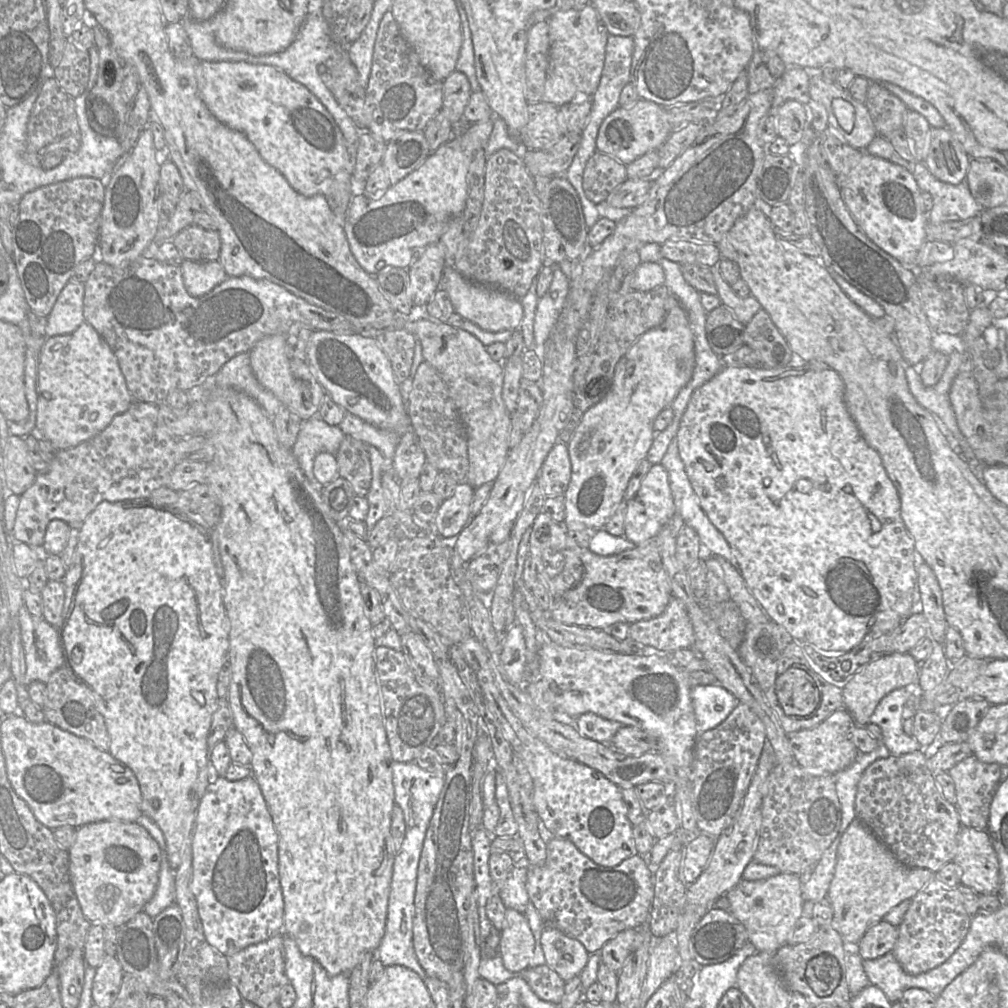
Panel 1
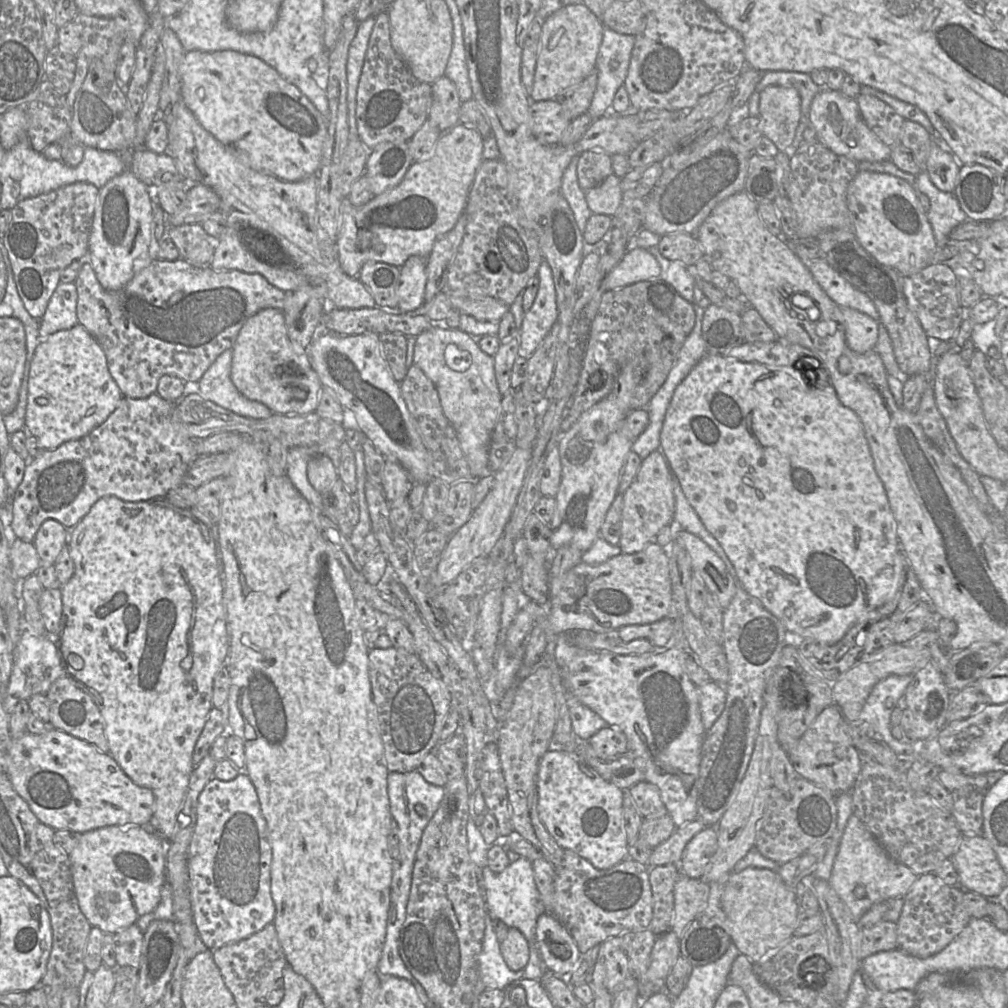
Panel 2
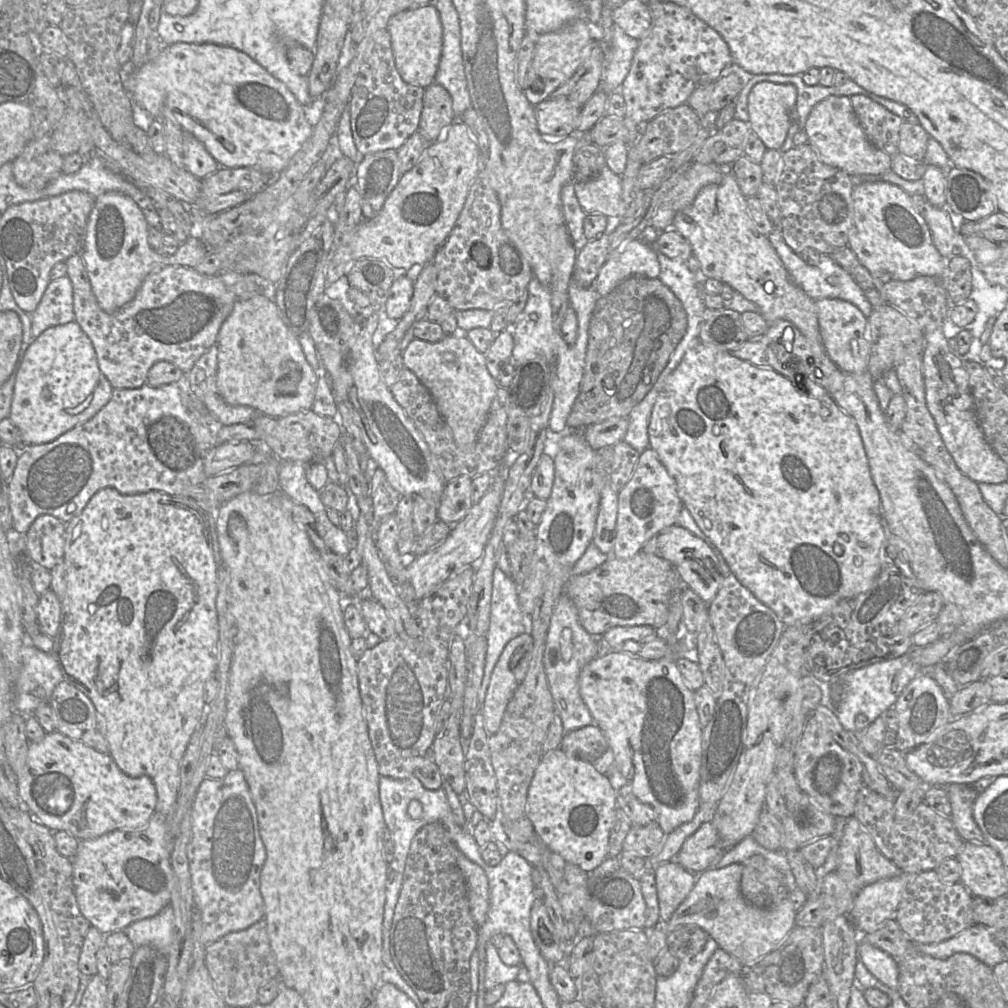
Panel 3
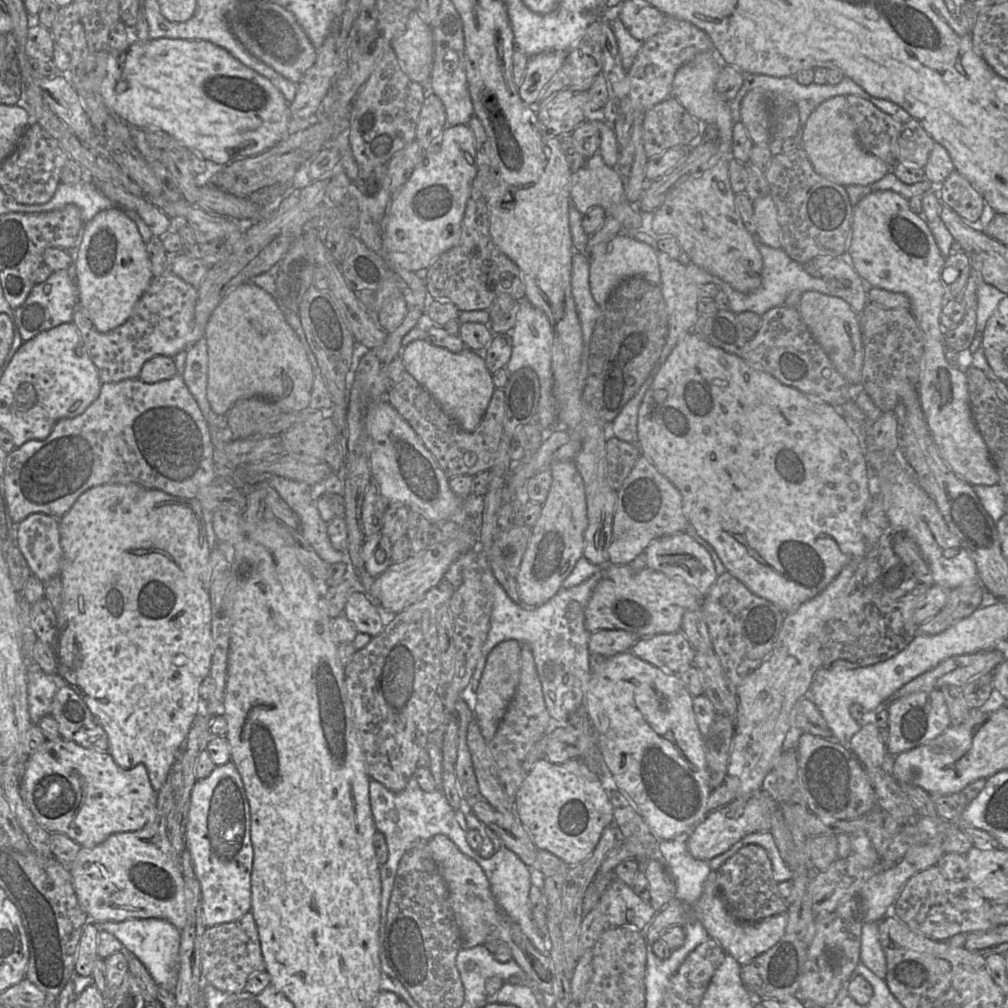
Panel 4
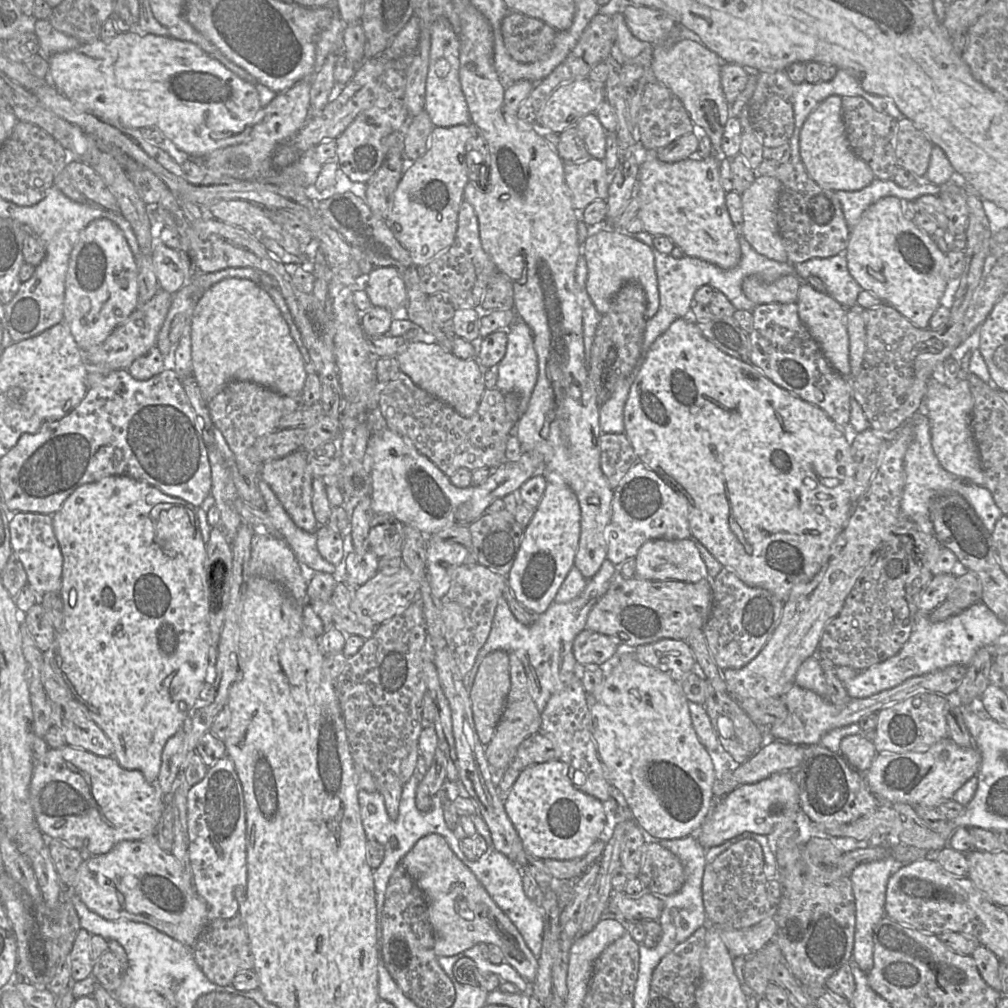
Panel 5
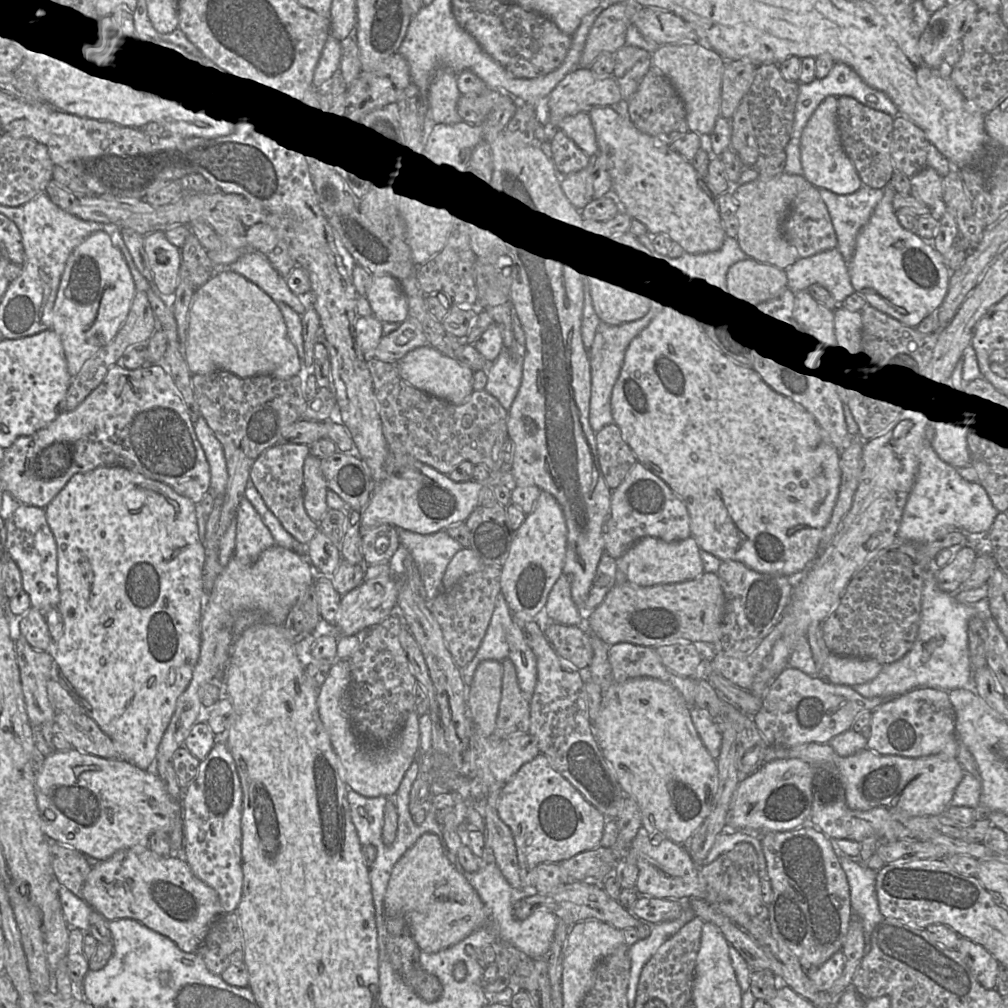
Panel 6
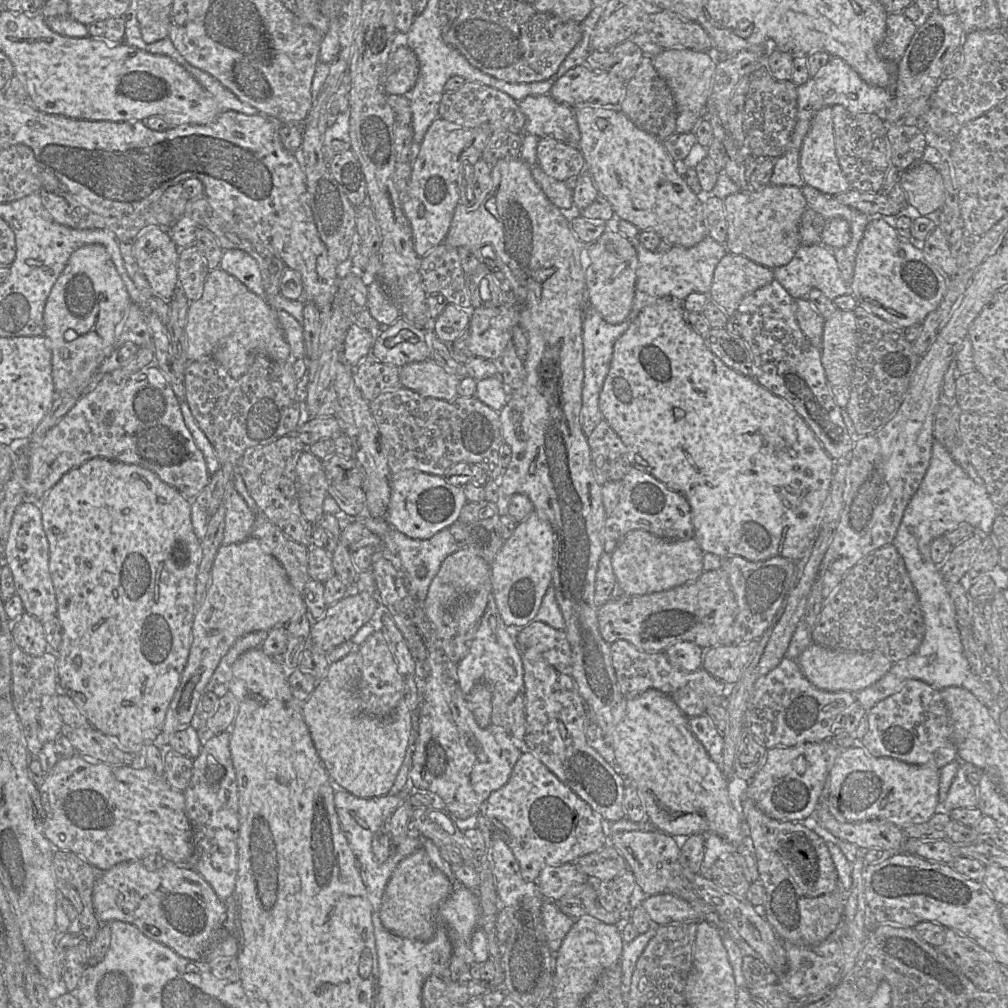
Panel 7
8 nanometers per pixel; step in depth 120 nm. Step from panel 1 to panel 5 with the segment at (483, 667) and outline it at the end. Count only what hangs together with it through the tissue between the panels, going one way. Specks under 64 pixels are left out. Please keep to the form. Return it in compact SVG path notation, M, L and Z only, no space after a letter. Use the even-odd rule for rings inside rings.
M560 760L524 768L505 794L504 808L525 853L542 860L584 857L600 839L606 823L603 802L576 789L569 778L568 765Z

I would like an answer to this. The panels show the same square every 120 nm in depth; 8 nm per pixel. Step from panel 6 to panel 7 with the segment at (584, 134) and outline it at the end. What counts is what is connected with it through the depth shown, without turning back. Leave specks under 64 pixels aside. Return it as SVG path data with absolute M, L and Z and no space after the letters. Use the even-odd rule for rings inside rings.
M549 94L528 96L518 104L525 116L525 133L539 138L550 136L578 147L580 131L573 107L555 101Z

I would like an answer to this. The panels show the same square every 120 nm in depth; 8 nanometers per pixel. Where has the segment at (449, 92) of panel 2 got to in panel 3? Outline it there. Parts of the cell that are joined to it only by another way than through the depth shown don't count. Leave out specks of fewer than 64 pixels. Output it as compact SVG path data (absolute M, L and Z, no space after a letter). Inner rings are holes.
M435 82L426 87L418 132L432 143L442 136L456 119L450 93Z

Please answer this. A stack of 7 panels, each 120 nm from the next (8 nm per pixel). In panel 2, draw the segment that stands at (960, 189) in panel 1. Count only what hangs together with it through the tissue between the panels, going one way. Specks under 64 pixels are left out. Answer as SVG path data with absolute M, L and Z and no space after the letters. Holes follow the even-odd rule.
M925 169L916 175L914 187L927 195L930 200L927 218L932 226L937 246L943 246L949 239L950 232L966 221L967 216L953 192L939 190L931 182Z

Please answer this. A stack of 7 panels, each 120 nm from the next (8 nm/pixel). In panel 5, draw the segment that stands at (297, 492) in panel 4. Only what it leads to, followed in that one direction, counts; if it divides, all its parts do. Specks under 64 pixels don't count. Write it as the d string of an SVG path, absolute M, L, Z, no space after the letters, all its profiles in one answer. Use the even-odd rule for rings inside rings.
M258 480L257 484L265 500L266 513L298 562L307 572L334 573L336 566L326 561L317 549L315 532L306 532L297 527L270 486L263 480Z

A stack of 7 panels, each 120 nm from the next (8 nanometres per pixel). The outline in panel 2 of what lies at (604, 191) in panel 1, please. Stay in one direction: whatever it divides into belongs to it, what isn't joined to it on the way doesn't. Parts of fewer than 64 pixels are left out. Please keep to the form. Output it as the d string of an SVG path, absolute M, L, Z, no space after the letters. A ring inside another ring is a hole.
M587 150L579 155L577 178L583 191L602 183L613 174L611 156L600 150Z

